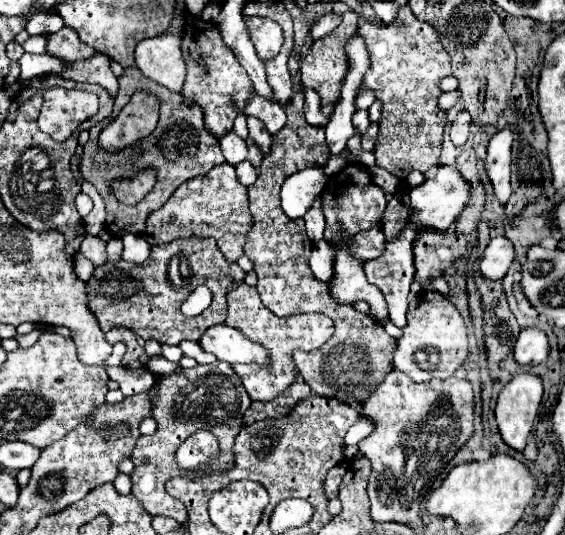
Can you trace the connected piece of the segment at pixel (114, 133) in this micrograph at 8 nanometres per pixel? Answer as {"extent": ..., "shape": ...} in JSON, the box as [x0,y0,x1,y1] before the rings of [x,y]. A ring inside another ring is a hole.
{"extent":[100,92,158,152],"shape":[[[136,92],[122,112],[100,134],[100,146],[114,152],[146,138],[158,120],[158,98],[148,92]]]}

